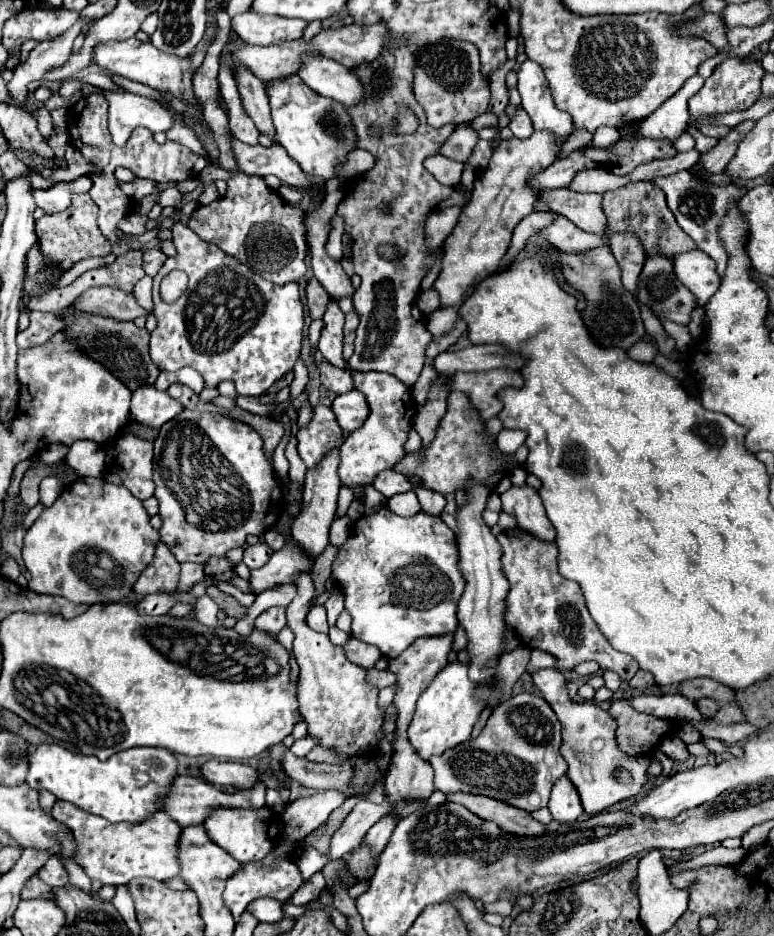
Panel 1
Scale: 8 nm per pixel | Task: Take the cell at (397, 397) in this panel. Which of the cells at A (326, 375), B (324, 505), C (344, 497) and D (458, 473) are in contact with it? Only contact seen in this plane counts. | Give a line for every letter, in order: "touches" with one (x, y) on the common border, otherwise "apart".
A: touches (354, 379)
B: touches (337, 467)
C: touches (348, 486)
D: touches (398, 460)

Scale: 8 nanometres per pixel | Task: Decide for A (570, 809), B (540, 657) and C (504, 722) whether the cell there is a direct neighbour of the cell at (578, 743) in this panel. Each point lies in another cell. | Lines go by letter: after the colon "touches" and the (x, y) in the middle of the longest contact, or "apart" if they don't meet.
A: touches (576, 792)
B: touches (543, 667)
C: touches (562, 731)

